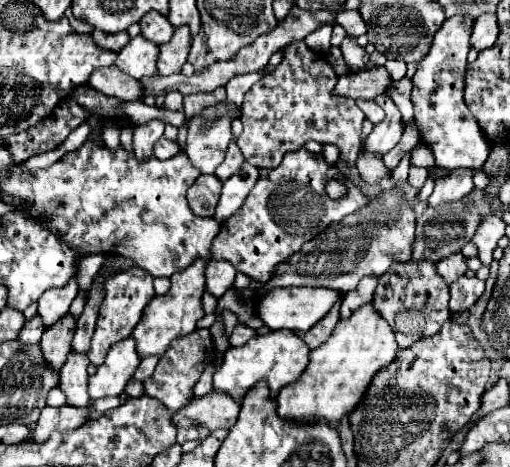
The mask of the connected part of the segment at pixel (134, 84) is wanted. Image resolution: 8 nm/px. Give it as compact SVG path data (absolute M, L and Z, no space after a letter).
M116 66L110 68L98 68L90 80L88 86L92 86L94 90L106 94L106 96L114 96L120 102L136 102L142 100L142 82L130 78L128 74L124 74L122 70L118 70Z

